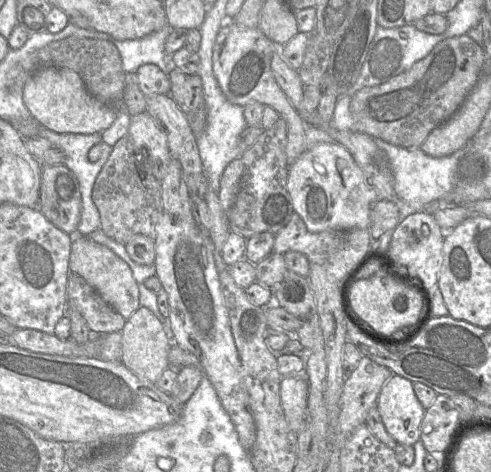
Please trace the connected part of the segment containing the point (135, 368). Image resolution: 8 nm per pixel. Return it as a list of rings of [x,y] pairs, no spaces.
[[[140,306],[139,309],[126,320],[121,331],[121,336],[121,363],[140,379],[155,384],[163,371],[169,368],[168,353],[170,344],[162,323],[148,308]]]

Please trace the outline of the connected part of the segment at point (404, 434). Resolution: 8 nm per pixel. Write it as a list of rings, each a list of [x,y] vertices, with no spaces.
[[[392,375],[380,391],[377,408],[387,432],[397,444],[414,446],[421,439],[425,409],[410,380]]]

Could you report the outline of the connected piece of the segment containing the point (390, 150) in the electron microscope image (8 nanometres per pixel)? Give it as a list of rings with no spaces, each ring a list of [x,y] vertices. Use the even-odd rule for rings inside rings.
[[[376,140],[386,153],[394,178],[395,201],[401,213],[401,219],[422,210],[425,204],[433,200],[442,200],[450,194],[455,183],[458,163],[465,154],[462,148],[449,156],[432,157],[420,147],[401,147],[382,140]]]

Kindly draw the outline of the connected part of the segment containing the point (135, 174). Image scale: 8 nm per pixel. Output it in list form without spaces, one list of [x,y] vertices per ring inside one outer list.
[[[128,134],[112,147],[95,180],[92,199],[100,214],[101,230],[109,238],[122,245],[136,234],[156,240],[156,226],[164,213],[161,182],[152,174],[147,149],[135,148]]]

